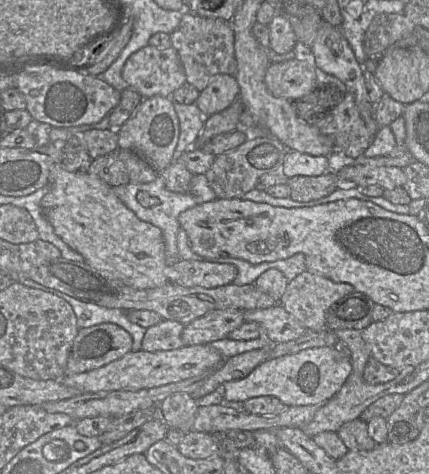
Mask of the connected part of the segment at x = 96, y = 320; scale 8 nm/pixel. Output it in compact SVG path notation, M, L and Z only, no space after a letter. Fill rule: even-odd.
M31 279L19 280L19 282L28 287L54 294L68 302L75 313L79 329L102 323L113 323L122 327L132 336L132 351L139 351L142 349L142 341L147 328L131 322L127 318L125 310L101 307L93 303L82 301L56 289L39 284Z

